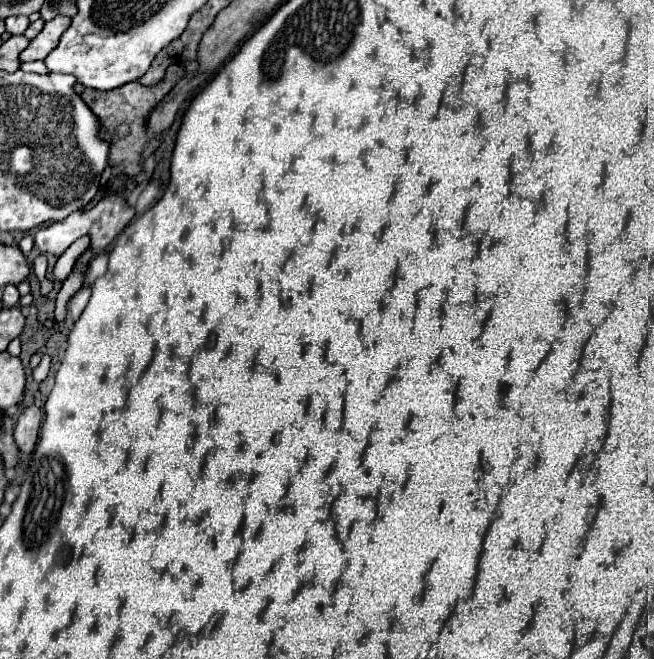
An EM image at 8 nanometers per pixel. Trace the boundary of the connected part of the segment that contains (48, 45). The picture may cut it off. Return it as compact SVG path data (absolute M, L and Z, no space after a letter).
M55 16L53 20L45 22L45 28L39 32L35 40L29 42L29 46L21 52L19 60L29 62L29 60L45 60L45 56L57 46L61 34L67 30L71 24L71 18L67 16Z

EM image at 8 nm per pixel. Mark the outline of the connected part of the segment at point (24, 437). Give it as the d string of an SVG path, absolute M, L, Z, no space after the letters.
M35 404L27 406L15 424L15 444L23 454L33 452L39 438L39 428L41 428L41 410Z

